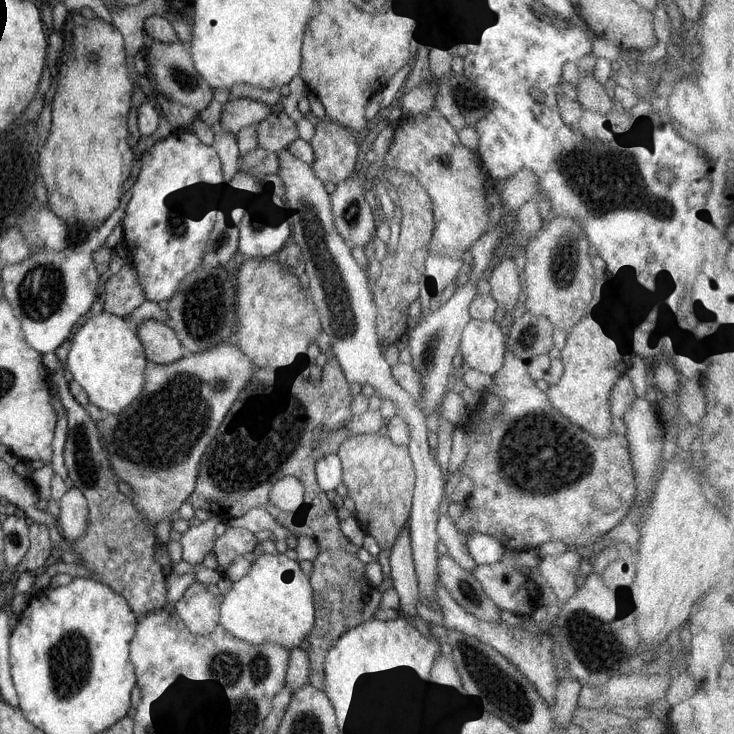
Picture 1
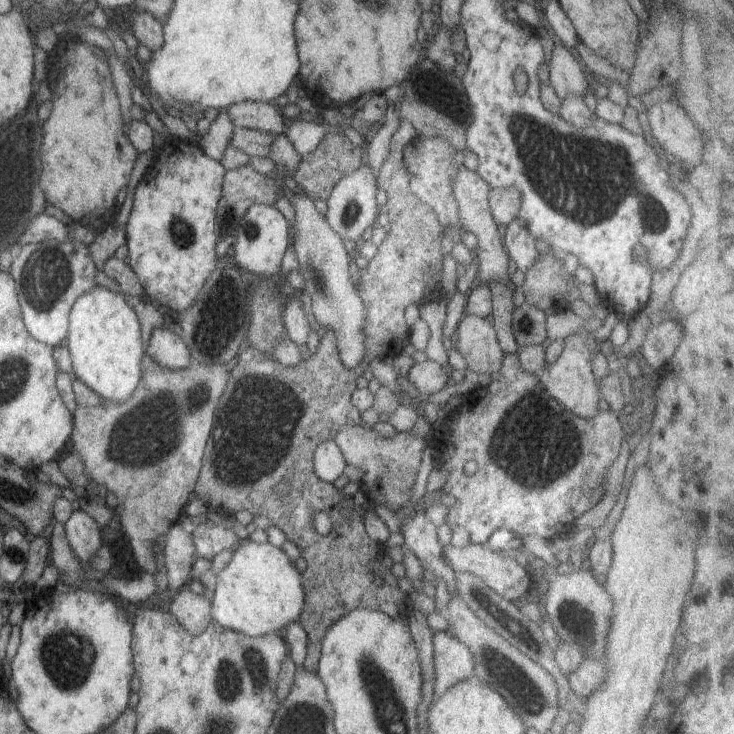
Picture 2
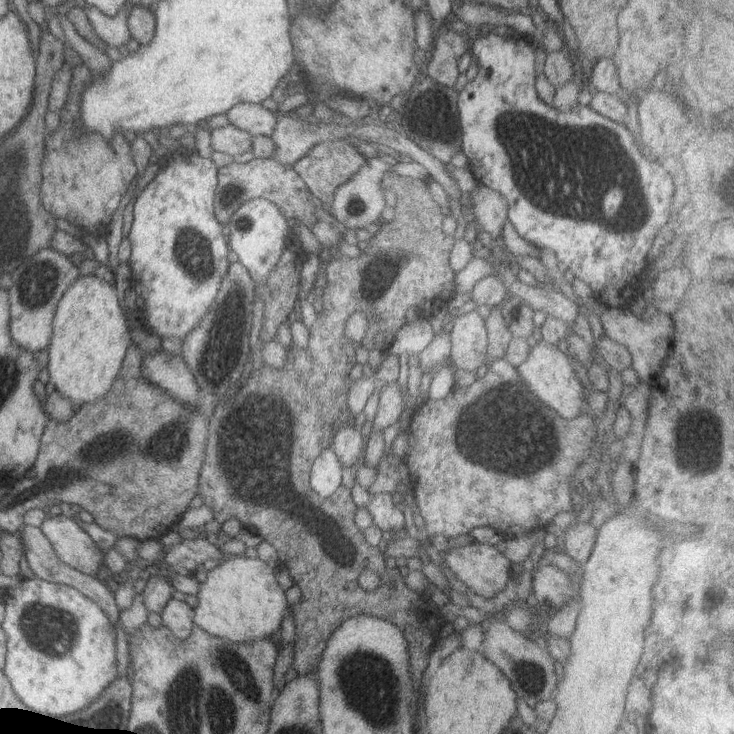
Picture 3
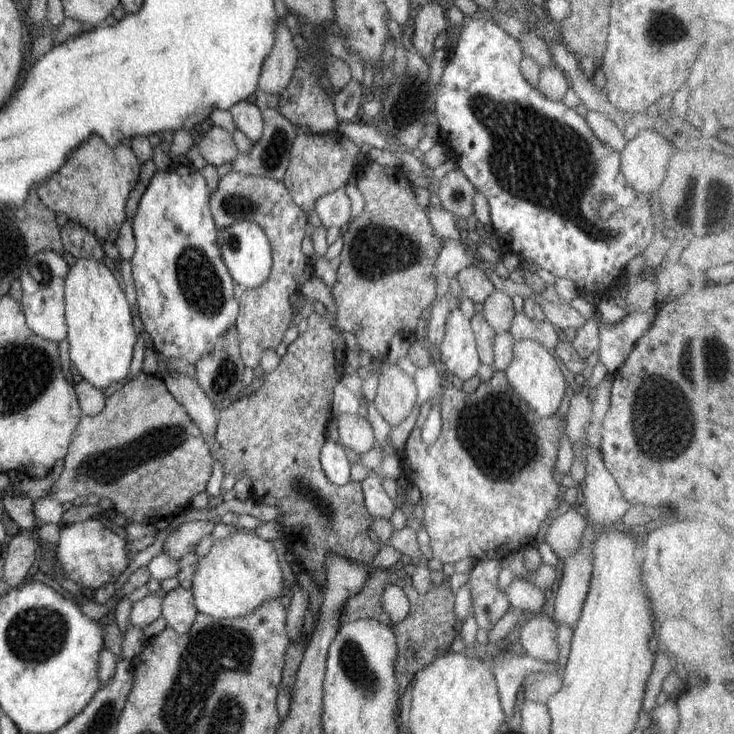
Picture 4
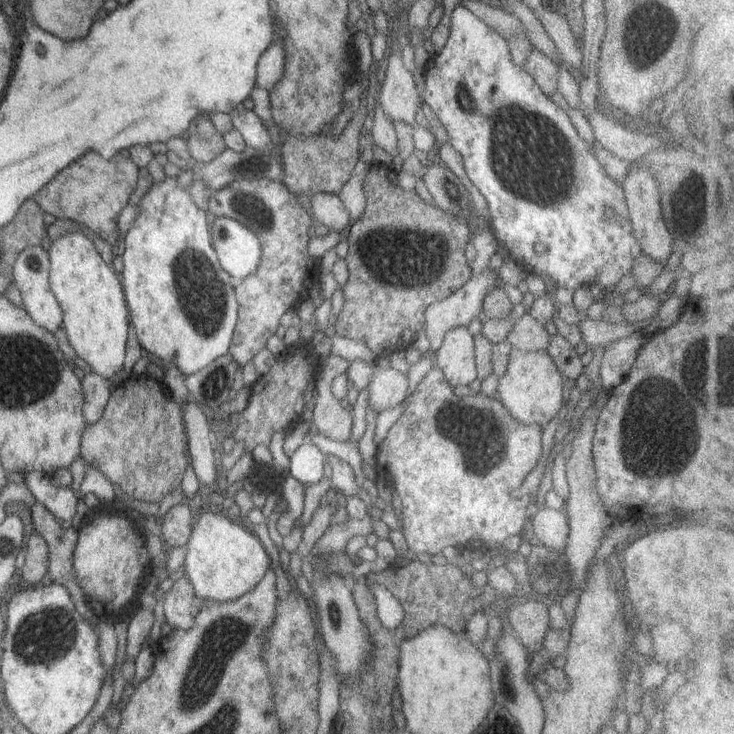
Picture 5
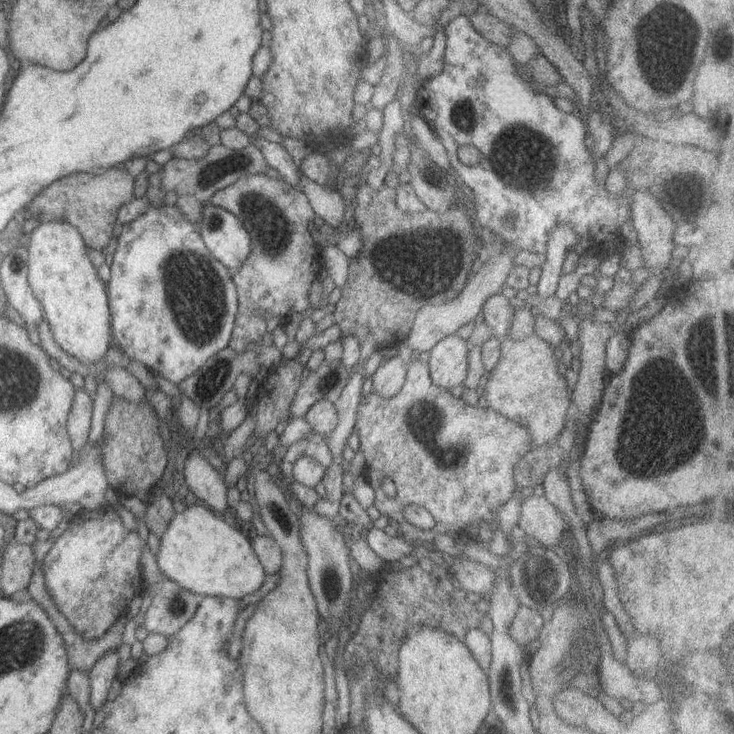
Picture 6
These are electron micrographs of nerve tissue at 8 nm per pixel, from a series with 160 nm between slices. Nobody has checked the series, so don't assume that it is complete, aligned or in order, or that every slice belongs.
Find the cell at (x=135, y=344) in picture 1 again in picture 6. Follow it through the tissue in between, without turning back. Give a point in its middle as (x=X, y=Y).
(x=73, y=296)

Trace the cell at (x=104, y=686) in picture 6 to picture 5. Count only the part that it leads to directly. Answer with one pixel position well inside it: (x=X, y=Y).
(x=141, y=622)

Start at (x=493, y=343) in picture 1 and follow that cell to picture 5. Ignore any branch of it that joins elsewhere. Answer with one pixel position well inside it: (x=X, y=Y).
(x=456, y=358)

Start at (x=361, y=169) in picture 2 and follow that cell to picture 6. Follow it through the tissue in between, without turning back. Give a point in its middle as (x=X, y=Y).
(x=327, y=204)

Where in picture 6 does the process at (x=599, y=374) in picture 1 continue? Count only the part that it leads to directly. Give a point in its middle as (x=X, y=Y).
(x=523, y=386)

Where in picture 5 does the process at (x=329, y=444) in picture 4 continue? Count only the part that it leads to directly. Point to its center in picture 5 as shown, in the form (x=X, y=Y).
(x=306, y=464)

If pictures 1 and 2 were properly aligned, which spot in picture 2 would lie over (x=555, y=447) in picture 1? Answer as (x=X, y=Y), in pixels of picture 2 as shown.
(x=549, y=434)

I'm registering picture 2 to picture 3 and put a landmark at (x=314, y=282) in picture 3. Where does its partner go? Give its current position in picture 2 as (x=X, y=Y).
(x=310, y=294)

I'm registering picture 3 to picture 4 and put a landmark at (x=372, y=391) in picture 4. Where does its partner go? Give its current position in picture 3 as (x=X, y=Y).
(x=368, y=385)

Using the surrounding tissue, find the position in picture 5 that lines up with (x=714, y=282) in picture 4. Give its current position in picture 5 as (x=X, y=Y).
(x=730, y=291)

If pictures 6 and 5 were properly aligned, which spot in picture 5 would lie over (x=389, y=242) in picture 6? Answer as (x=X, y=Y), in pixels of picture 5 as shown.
(x=384, y=237)

